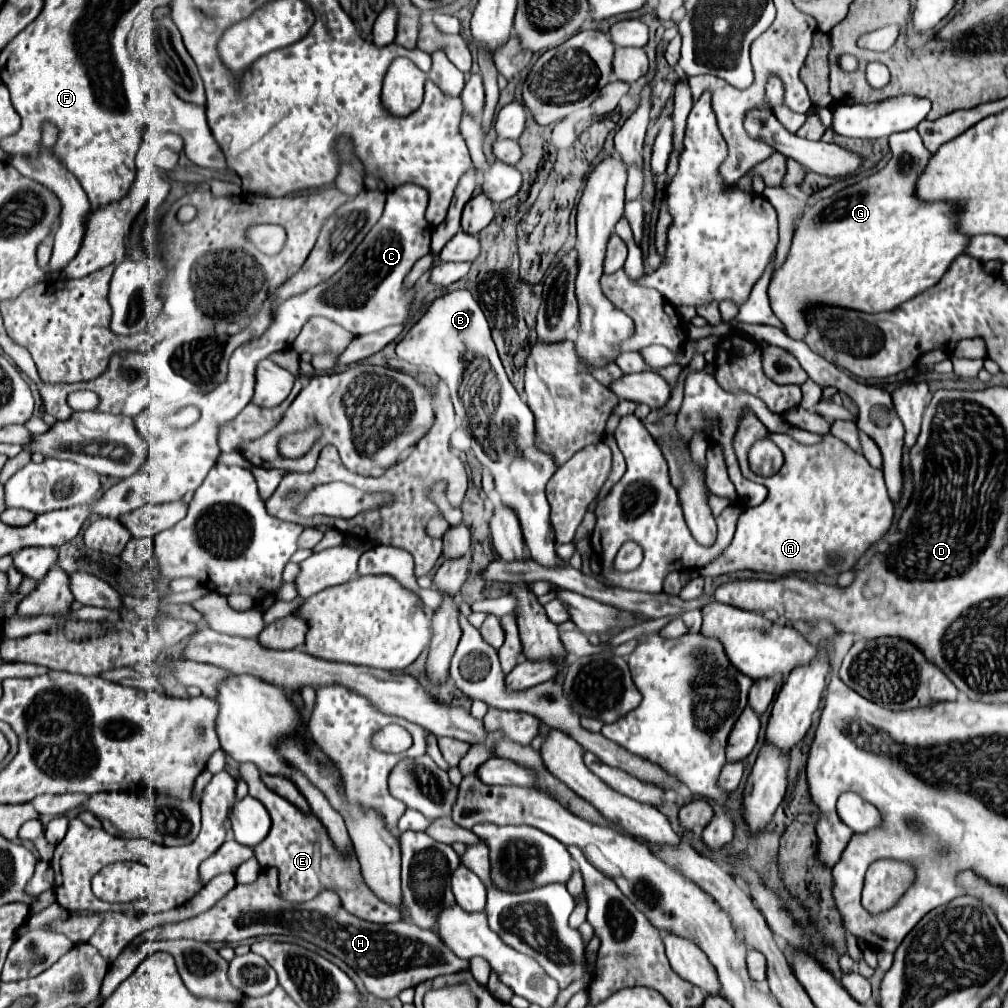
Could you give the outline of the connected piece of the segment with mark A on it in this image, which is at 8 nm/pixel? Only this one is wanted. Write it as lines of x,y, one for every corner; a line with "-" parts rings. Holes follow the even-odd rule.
747,409
743,413
745,415
739,419
741,425
737,425
735,431
733,449
741,473
749,481
763,483
769,493
761,505
741,513
731,545
723,551
721,559
699,569
701,575
717,577
741,569
773,575
839,575
851,571
861,555
865,555
865,551
877,543
893,523
894,504
887,497
883,471
871,467
861,453
855,453
833,435
825,435
817,445
801,445
787,433
775,433
769,437
783,451
785,463
773,477
759,477
749,469
747,451
755,439
767,437
767,429
759,423
755,413
-
829,555
841,555
843,563
831,567
827,563

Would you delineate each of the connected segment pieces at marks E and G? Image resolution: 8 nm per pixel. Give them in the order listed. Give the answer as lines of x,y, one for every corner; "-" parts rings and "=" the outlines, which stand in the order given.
243,763
239,767
239,773
245,779
245,783
249,785
251,797
259,799
271,815
271,821
273,821
271,831
265,837
265,841
261,841
255,847
255,859
259,861
259,865
271,865
271,867
279,869
279,893
285,901
303,903
303,901
313,899
321,889
335,889
341,897
343,907
349,913
357,915
359,919
365,919
371,923
391,923
391,921
401,919
401,915
399,915
399,911
395,911
395,907
383,903
381,899
375,899
371,889
365,887
357,859
355,857
345,859
339,855
339,851
333,847
325,827
321,825
321,821
315,815
305,815
293,803
289,803
287,799
279,797
269,787
265,787
255,765
=
909,129
891,135
889,149
893,157
885,169
845,187
829,199
817,201
813,207
807,207
799,219
787,259
773,273
767,291
771,309
783,323
783,333
791,339
803,341
807,335
807,307
811,309
827,305
863,313
891,311
903,301
939,283
951,261
965,251
967,237
957,231
953,221
953,217
957,217
955,205
923,203
915,197
915,183
931,159
931,153
923,147
919,133

